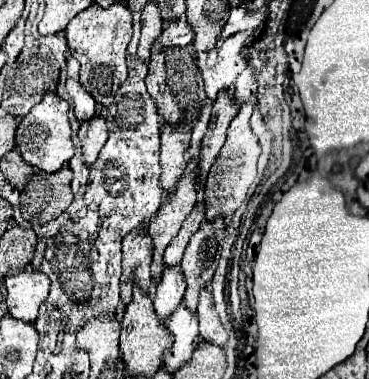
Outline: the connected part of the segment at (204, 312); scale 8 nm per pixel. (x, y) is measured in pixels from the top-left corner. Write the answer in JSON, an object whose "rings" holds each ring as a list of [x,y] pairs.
{"rings":[[[203,293],[201,299],[199,299],[197,317],[199,317],[199,337],[201,337],[201,341],[223,347],[227,343],[227,331],[219,323],[217,311],[213,309],[213,297],[209,293]]]}

